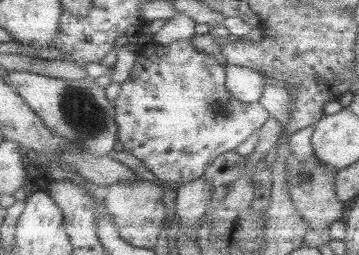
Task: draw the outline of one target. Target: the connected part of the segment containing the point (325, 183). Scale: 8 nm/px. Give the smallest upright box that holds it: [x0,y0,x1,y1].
[285,153,343,232]

